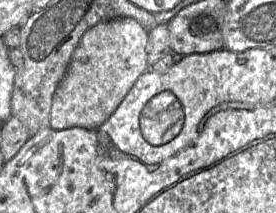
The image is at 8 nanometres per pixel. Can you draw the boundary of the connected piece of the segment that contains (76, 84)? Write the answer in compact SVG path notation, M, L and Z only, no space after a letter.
M130 17L103 21L88 29L74 50L67 72L53 96L50 127L55 130L73 127L95 129L109 119L139 76L149 69L146 53L148 34L145 27Z

